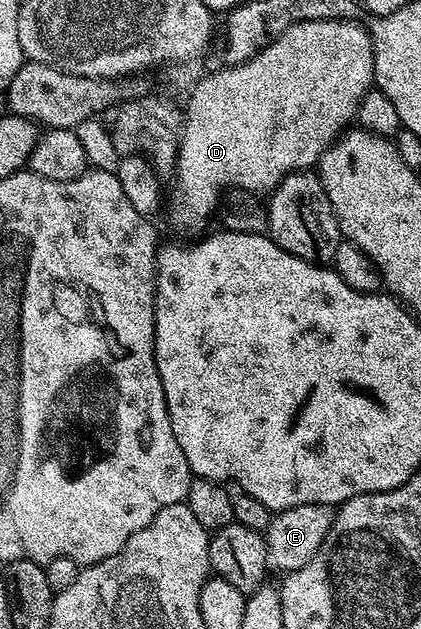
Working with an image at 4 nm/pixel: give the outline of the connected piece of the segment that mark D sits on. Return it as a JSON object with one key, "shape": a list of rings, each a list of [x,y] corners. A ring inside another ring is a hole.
{"shape":[[[354,19],[301,21],[288,27],[252,59],[221,68],[200,78],[184,104],[176,166],[178,182],[170,205],[170,213],[182,229],[204,228],[222,189],[229,185],[246,193],[270,195],[289,173],[317,166],[357,118],[358,105],[374,85],[374,48],[369,28],[357,25]]]}

